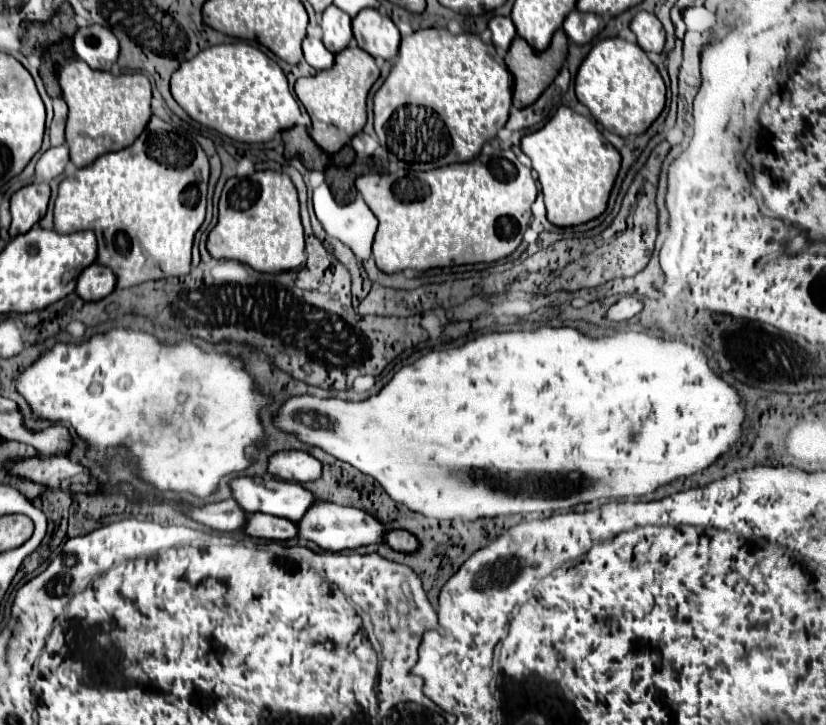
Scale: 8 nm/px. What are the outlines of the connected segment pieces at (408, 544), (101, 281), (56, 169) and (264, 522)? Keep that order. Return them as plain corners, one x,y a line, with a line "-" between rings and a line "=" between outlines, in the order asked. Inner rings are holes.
394,529
394,531
388,531
386,537
384,537
384,543
390,545
392,549
398,549
398,551
406,551
406,553
414,553
418,547
420,547
420,541
408,533
408,531
402,531
402,529
=
92,263
78,277
76,291
84,301
98,301
98,299
104,299
106,295
110,295
114,291
114,287
116,287
114,271
100,263
=
58,145
58,147
50,147
36,163
36,175
42,181
50,181
58,175
64,173
66,165
70,163
70,151
68,145
=
250,513
250,525
244,529
246,535
270,541
286,541
298,537
298,525
284,517
264,515
264,513

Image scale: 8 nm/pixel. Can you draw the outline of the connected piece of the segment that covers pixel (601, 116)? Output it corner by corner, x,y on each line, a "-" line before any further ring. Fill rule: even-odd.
620,37
602,39
590,49
578,69
574,85
578,101
590,109
592,117
604,129
620,137
644,133
662,113
666,103
666,85
656,65
636,43

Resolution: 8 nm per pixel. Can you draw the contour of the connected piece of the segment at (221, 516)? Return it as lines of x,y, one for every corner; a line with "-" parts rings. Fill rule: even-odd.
232,499
222,503
210,503
200,509
192,507
192,509
186,509
186,513
194,521
204,523
218,531
242,531
248,521
248,513

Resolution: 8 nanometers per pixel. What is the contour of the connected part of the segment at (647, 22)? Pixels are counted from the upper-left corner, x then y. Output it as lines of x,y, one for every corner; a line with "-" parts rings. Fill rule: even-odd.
638,11
630,23
630,29
638,37
638,45
650,53
660,53
664,49
664,29
658,17
648,11

